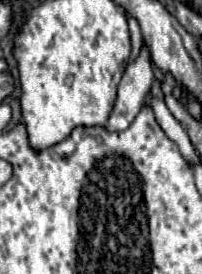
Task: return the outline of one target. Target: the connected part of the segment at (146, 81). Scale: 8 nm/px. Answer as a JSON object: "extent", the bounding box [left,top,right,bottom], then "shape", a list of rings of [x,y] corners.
{"extent":[105,45,153,131],"shape":[[[143,45],[139,57],[127,65],[125,75],[119,83],[117,99],[105,125],[107,131],[125,131],[131,125],[131,121],[143,107],[145,97],[149,95],[151,81],[153,81],[151,55],[149,49]]]}

